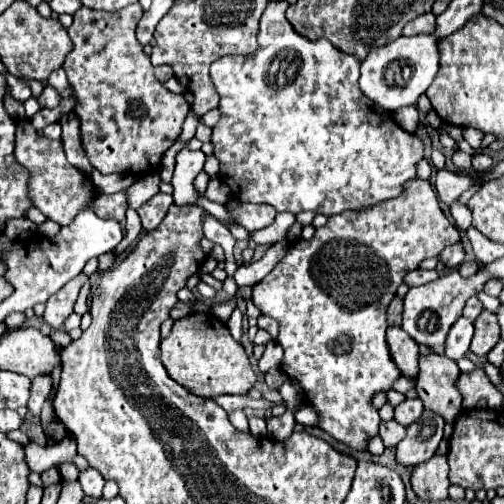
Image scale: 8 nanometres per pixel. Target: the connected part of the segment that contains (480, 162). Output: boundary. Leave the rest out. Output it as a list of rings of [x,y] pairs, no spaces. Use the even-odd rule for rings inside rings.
[[[477,153],[473,155],[473,171],[475,173],[485,173],[485,171],[491,171],[493,167],[493,161],[487,153]]]

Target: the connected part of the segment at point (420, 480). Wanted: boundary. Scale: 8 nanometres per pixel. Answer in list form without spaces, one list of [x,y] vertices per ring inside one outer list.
[[[435,455],[427,463],[421,463],[415,467],[411,475],[413,491],[423,501],[443,501],[449,497],[449,465],[447,459],[441,455]]]

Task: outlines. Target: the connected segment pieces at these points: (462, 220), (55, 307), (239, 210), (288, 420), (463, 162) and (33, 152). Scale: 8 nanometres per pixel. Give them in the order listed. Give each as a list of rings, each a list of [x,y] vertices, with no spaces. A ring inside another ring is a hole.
[[[455,201],[451,205],[451,211],[453,211],[453,217],[455,217],[455,223],[461,227],[461,229],[467,229],[471,225],[471,211],[465,203],[459,203]]]
[[[81,273],[77,279],[71,279],[69,283],[65,283],[65,287],[61,287],[61,291],[57,291],[49,301],[47,301],[47,309],[43,313],[43,321],[53,329],[53,331],[63,331],[63,323],[65,319],[73,313],[73,305],[77,301],[77,293],[79,287],[87,281],[87,277]]]
[[[231,201],[229,205],[229,213],[247,231],[259,231],[271,225],[277,215],[277,211],[269,205],[251,205],[251,203],[235,203],[235,201]]]
[[[285,411],[281,417],[267,419],[267,435],[273,439],[287,439],[293,433],[293,427],[295,427],[293,411]]]
[[[455,151],[453,157],[451,157],[451,161],[461,171],[469,171],[471,169],[471,157],[467,153],[463,153],[463,151]]]
[[[21,121],[17,127],[15,155],[17,155],[17,161],[23,163],[31,171],[29,195],[35,207],[39,207],[47,219],[59,225],[69,225],[75,219],[77,211],[87,201],[87,197],[95,193],[93,185],[85,185],[85,175],[65,159],[63,143],[47,139],[47,137],[39,137],[39,133],[35,133],[29,121]]]

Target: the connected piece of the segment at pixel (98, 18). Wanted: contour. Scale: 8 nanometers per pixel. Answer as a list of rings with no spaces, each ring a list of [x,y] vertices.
[[[129,5],[115,13],[99,13],[81,7],[73,17],[73,25],[67,29],[73,41],[73,51],[67,55],[63,69],[69,85],[77,95],[77,117],[81,121],[81,147],[89,163],[103,175],[127,173],[133,177],[155,173],[161,165],[165,151],[179,139],[183,121],[189,113],[189,103],[183,95],[167,91],[153,75],[153,65],[143,53],[143,47],[135,39],[137,21],[141,19],[141,5]]]

